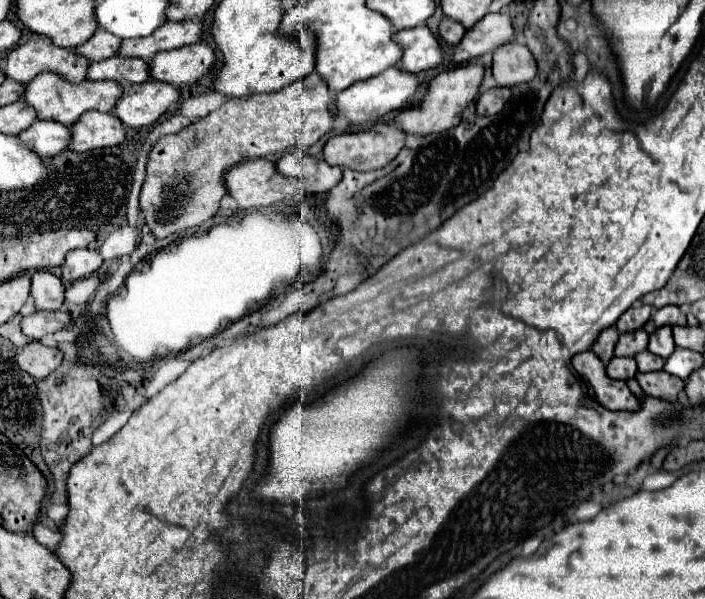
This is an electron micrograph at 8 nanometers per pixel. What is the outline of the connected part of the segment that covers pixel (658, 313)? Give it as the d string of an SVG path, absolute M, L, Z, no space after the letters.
M665 306L661 310L655 310L653 312L653 322L655 322L655 328L659 326L685 326L687 324L687 318L685 314L681 312L679 306Z

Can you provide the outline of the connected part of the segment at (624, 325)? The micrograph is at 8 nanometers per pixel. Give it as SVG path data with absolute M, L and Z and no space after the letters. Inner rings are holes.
M649 304L631 306L631 308L625 310L625 312L621 314L621 318L617 320L619 332L633 332L633 330L643 328L643 324L649 320L651 312L653 312L653 306L649 306Z

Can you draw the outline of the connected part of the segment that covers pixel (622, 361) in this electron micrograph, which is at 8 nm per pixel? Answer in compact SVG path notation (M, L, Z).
M615 356L613 360L609 360L607 364L607 374L615 380L627 380L627 378L633 378L637 372L637 364L631 356L625 356L625 358L619 358Z

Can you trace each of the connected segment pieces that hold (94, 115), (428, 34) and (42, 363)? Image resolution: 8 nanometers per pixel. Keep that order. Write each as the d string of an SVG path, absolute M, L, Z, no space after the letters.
M85 112L73 126L73 140L69 144L75 152L87 152L97 148L111 148L125 140L125 126L117 116L107 112Z
M427 24L399 30L395 34L395 40L403 46L403 58L399 60L397 68L405 72L419 74L429 68L437 68L443 62L439 38L427 28Z
M29 342L27 346L23 346L17 352L15 362L27 374L35 376L37 380L43 380L63 364L63 352L59 348L55 348L55 346L49 348L49 346L41 344L41 342Z

